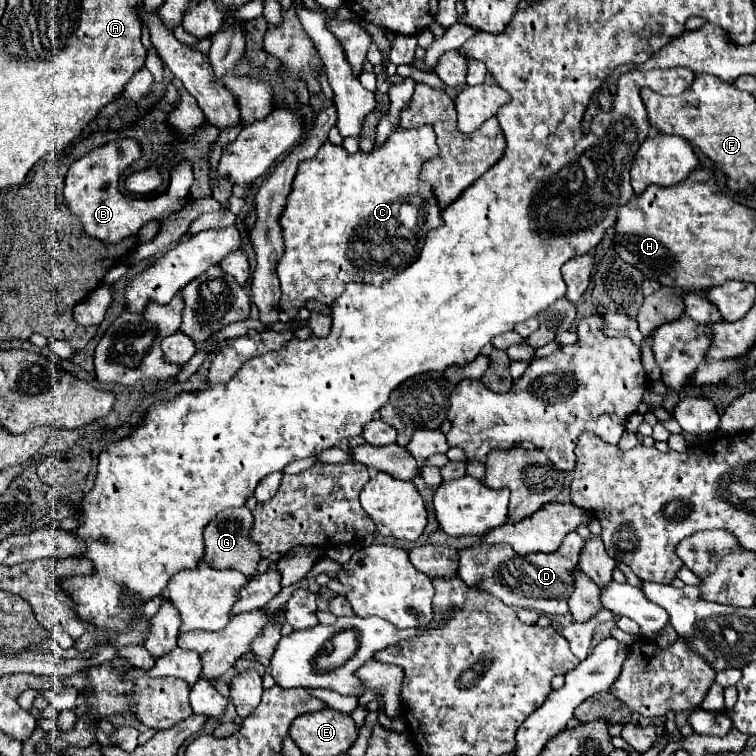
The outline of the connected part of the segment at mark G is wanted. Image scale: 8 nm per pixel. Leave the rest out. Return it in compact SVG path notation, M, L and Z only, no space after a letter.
M247 508L223 510L205 528L205 558L203 560L211 568L217 568L217 570L235 568L251 578L257 572L259 562L261 562L261 552L259 552L257 542L251 540L251 530L253 530L253 514Z

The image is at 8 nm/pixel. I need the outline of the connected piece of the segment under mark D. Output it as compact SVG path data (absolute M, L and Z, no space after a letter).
M577 532L567 534L561 548L551 554L533 552L527 556L519 556L511 546L477 544L459 550L459 576L467 586L477 586L479 590L493 594L495 598L501 598L501 602L505 602L507 606L527 608L547 616L559 616L569 612L567 600L573 592L571 570L579 562L581 546L583 538Z

